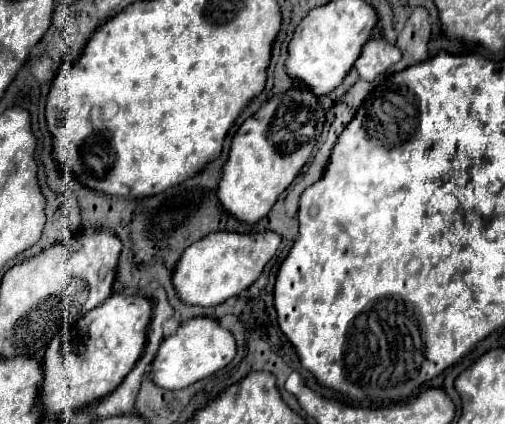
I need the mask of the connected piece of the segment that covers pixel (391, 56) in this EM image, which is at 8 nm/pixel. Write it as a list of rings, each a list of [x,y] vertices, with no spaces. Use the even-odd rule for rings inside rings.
[[[375,36],[363,46],[363,52],[355,62],[355,70],[359,72],[359,78],[375,80],[381,72],[385,72],[389,66],[393,66],[399,60],[401,60],[401,50],[395,44],[387,42],[385,38]]]

